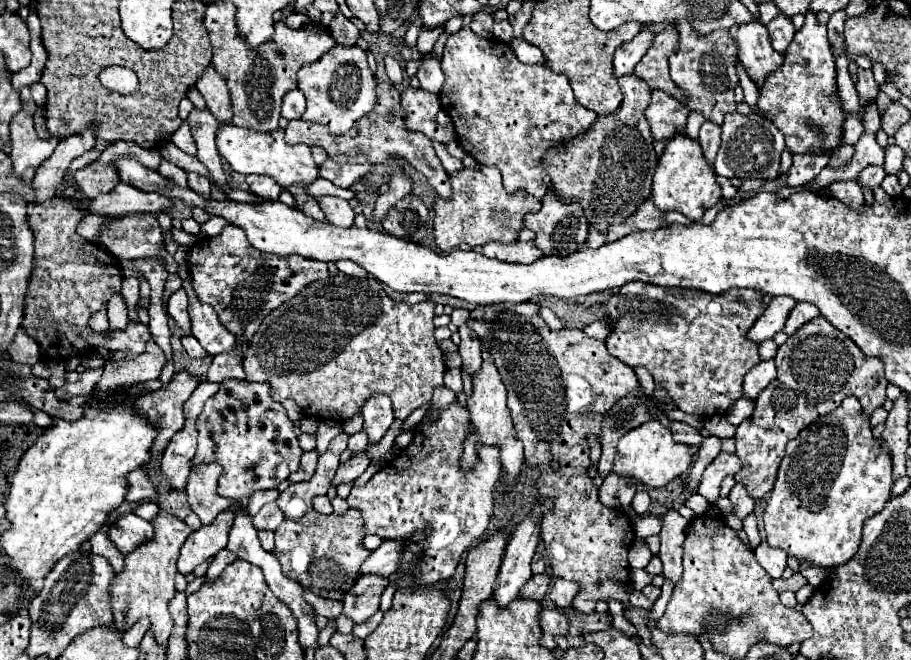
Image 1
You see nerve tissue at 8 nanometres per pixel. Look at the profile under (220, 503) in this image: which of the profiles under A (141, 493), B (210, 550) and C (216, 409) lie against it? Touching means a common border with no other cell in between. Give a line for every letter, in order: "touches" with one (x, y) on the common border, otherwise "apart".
A: apart
B: touches (220, 513)
C: touches (218, 480)

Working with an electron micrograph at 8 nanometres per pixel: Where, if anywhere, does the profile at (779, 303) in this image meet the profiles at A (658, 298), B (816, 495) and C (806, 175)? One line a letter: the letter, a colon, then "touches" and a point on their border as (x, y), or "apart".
A: touches (751, 327)
B: apart
C: apart

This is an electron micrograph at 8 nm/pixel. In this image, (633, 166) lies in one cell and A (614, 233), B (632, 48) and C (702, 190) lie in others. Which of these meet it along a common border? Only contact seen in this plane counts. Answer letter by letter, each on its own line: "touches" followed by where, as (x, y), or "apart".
A: touches (628, 215)
B: touches (626, 75)
C: touches (653, 176)

